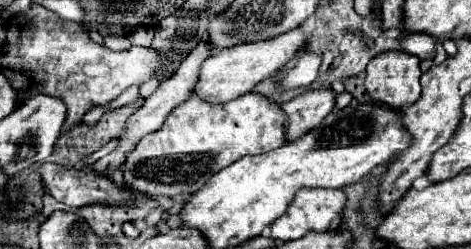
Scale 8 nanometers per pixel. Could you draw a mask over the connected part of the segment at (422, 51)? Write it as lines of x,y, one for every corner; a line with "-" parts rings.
410,33
408,37
400,37
400,43
408,53
416,55
418,59
432,59
436,55
436,43
428,35

